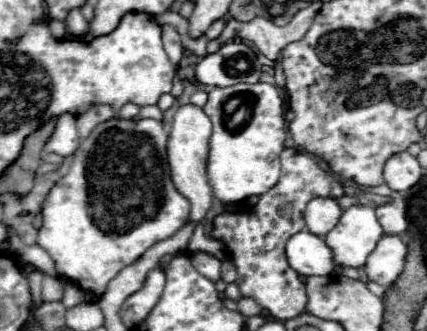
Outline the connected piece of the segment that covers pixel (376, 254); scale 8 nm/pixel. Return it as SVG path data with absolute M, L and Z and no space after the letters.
M384 233L364 265L368 279L384 287L392 285L404 267L404 257L406 257L404 239Z

